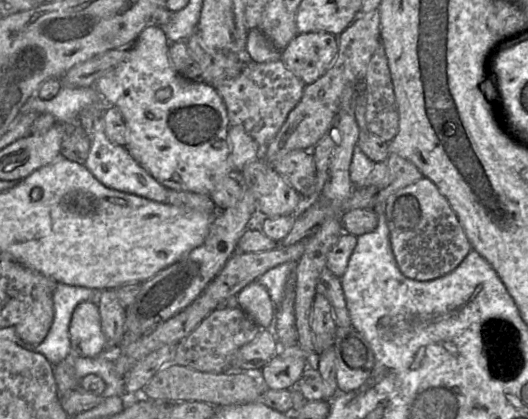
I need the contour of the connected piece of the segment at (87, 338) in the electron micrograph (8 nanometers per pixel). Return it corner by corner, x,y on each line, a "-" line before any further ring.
96,301
82,302
74,309
69,338
74,356
97,357
107,348

